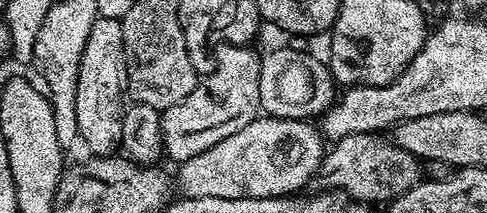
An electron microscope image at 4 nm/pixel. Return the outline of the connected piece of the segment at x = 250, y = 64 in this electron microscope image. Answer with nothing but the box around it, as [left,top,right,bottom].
[161,43,262,165]

